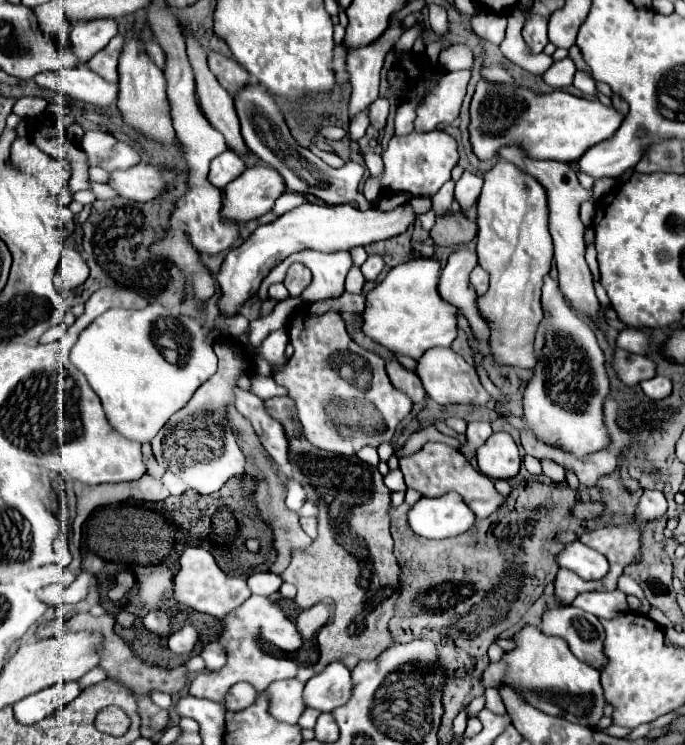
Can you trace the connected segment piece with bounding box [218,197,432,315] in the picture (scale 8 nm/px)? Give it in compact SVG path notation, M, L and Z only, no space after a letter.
M412 197L408 203L392 209L392 211L380 211L380 209L368 209L360 211L352 205L312 205L306 203L302 207L296 207L290 213L284 213L274 223L260 225L248 241L244 241L240 247L234 247L228 251L220 271L218 271L218 283L222 287L222 299L220 299L220 311L224 315L238 313L240 305L250 299L262 279L288 255L314 249L322 253L334 253L334 251L350 251L358 245L370 245L376 241L390 239L394 235L404 233L416 217L422 213L428 213L432 209L430 197Z

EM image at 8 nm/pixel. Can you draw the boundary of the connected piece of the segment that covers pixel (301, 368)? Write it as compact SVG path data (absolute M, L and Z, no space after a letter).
M308 305L298 307L298 311L294 311L288 323L288 335L290 343L294 345L294 355L290 357L286 369L274 373L276 383L284 385L296 403L298 419L302 423L306 439L320 449L342 455L354 455L364 445L378 447L382 441L390 441L398 423L412 411L414 403L410 403L410 397L406 397L406 393L394 389L394 385L386 375L384 359L372 351L362 349L348 337L340 313L328 311L316 317L310 315L306 307Z

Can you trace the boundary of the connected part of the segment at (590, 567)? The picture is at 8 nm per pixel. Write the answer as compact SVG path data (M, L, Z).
M580 541L566 545L566 549L558 555L558 565L578 573L582 579L602 579L608 573L608 561L598 551L586 547Z

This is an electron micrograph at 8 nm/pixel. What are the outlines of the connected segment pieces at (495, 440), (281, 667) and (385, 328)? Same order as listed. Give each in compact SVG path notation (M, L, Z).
M492 433L476 451L478 469L490 479L510 479L520 469L520 455L508 433Z
M252 595L240 609L236 609L234 613L230 613L224 619L224 631L220 635L220 643L226 647L228 653L228 663L220 669L220 671L208 671L208 673L200 673L192 685L190 685L190 695L194 697L204 697L204 699L212 699L218 703L224 703L224 695L226 691L238 683L238 681L246 681L250 683L256 691L264 691L264 679L290 679L296 677L298 673L298 665L294 661L288 659L274 659L266 653L262 653L262 649L258 647L258 637L264 637L267 642L273 644L278 649L294 653L297 652L302 644L302 635L298 633L296 625L286 617L286 613L268 597L258 597Z
M432 257L412 259L392 267L384 281L366 297L366 311L362 315L364 333L388 351L398 351L412 359L422 357L422 353L430 347L450 347L458 333L460 309L440 297L440 271L440 263Z

